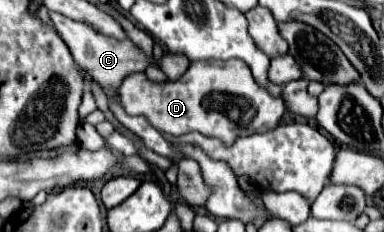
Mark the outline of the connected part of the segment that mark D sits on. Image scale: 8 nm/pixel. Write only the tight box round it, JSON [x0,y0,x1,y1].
[118,60,286,146]

